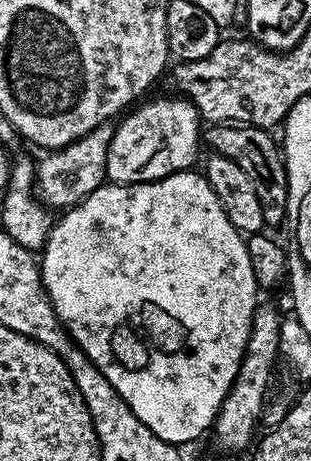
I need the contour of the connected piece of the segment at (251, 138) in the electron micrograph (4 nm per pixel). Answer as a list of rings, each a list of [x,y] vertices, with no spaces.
[[[215,124],[206,127],[203,140],[213,147],[212,151],[223,158],[231,158],[239,166],[243,166],[243,174],[251,178],[255,186],[255,194],[259,198],[259,206],[263,210],[265,228],[277,228],[286,223],[289,210],[289,179],[285,173],[285,158],[282,149],[273,141],[274,133],[264,128],[256,128],[250,124]]]

